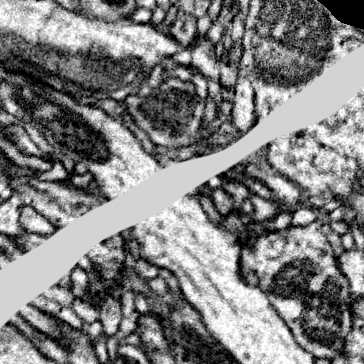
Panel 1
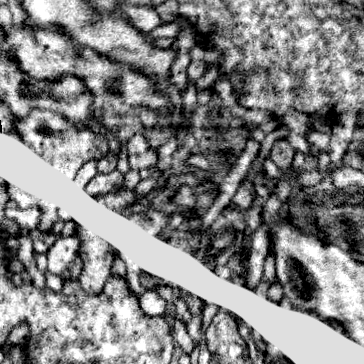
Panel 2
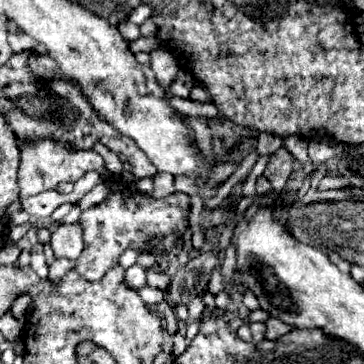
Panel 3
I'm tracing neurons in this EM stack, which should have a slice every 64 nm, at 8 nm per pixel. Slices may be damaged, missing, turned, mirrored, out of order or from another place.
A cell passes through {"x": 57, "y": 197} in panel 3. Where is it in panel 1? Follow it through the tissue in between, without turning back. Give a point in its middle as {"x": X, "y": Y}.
{"x": 354, "y": 263}

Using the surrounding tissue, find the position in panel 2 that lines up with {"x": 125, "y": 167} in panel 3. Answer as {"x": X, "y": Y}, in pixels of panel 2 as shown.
{"x": 123, "y": 151}

